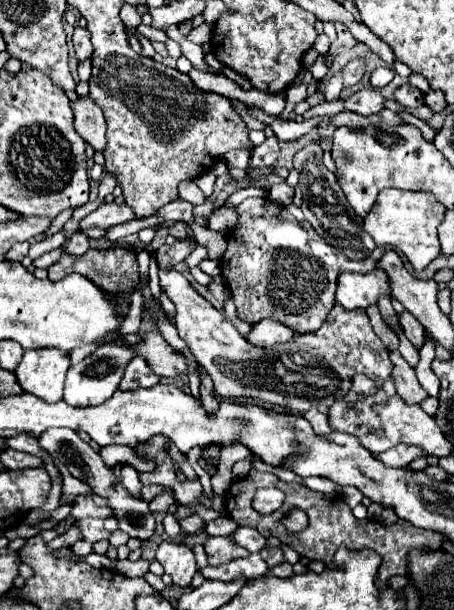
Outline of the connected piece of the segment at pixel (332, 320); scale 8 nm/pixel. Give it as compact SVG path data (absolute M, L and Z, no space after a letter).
M159 269L161 291L175 303L177 315L173 325L179 337L189 345L197 363L211 373L215 393L223 399L261 399L263 403L303 413L315 407L321 413L329 411L333 401L341 399L351 385L353 375L365 373L373 377L377 387L391 375L393 363L389 349L375 335L369 317L363 309L341 309L335 303L325 323L307 335L295 335L291 341L273 347L255 347L237 333L237 329L201 297L189 281L175 269Z

